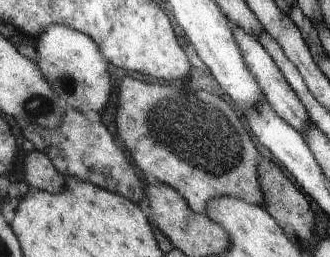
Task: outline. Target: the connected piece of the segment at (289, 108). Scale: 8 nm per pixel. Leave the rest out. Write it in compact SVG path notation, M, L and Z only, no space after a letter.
M233 25L232 29L234 29L235 38L238 41L239 48L242 49L246 63L250 65L250 69L254 75L258 77L258 81L265 91L266 101L273 106L278 117L281 117L291 128L297 129L301 134L304 134L311 127L313 121L310 117L309 110L306 109L306 105L304 105L301 98L298 97L293 86L289 84L280 66L274 61L269 50L257 40L256 36L246 33L241 27L237 27L236 25Z

